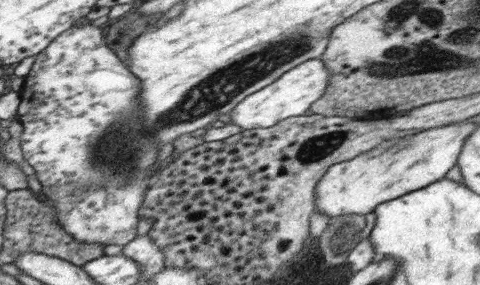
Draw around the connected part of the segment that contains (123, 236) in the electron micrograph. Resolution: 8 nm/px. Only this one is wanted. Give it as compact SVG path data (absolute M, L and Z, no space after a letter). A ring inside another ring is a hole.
M87 21L85 25L73 25L71 28L65 30L65 32L59 34L57 38L53 39L49 43L49 46L45 50L35 55L35 62L33 62L31 70L23 77L24 84L19 91L21 96L20 107L18 108L18 120L22 124L23 130L20 136L21 149L23 158L35 169L35 176L42 184L43 200L49 205L53 205L57 209L58 223L73 237L79 244L84 242L89 243L101 243L106 246L108 244L119 244L125 246L137 237L137 223L141 216L140 208L141 203L144 202L145 191L149 190L149 179L153 174L156 174L162 165L158 160L158 154L161 150L154 140L153 132L147 132L143 130L141 132L141 126L137 120L141 120L141 114L137 118L137 110L135 110L135 104L139 98L139 84L137 84L137 76L131 74L126 62L121 62L117 55L113 54L113 50L107 47L105 43L105 31L100 27L94 26L93 21Z

